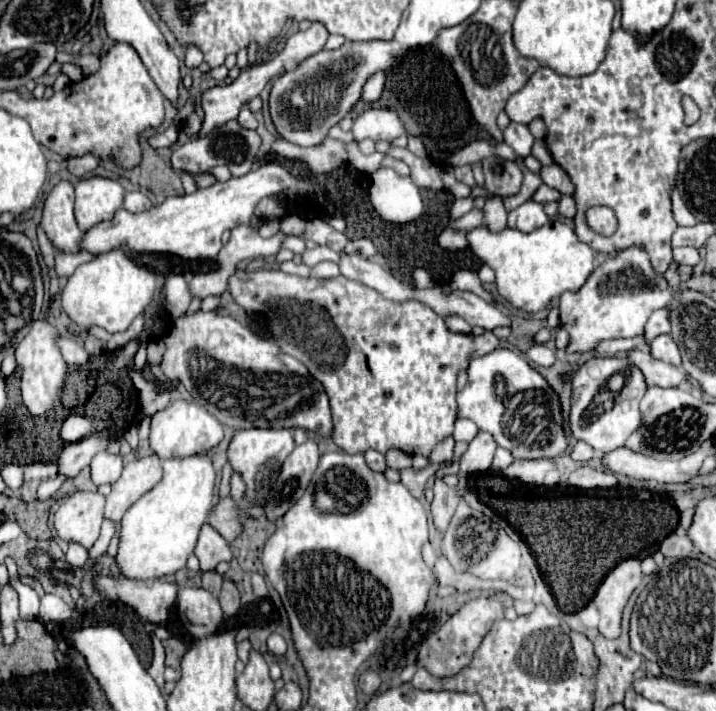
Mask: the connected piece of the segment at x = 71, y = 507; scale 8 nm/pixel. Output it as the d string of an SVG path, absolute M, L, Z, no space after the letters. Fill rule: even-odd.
M75 492L55 512L57 536L65 542L77 542L91 550L99 538L105 498L99 492Z

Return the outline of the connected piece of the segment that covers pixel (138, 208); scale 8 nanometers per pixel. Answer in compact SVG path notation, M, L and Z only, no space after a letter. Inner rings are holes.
M127 192L127 194L125 194L123 208L129 210L129 212L145 212L145 210L149 210L151 206L153 206L151 200L149 200L145 194L141 194L141 192Z

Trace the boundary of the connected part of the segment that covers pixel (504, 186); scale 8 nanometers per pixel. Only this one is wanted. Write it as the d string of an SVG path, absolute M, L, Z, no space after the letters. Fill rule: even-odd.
M491 156L483 160L485 170L485 188L497 196L515 196L521 190L523 174L515 162ZM499 162L499 172L497 172Z

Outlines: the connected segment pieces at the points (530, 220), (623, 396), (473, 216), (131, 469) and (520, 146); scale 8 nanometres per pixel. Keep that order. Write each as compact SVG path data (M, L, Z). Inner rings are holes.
M525 202L519 208L515 208L513 212L509 212L509 228L515 228L519 232L533 232L537 228L541 228L547 222L547 214L543 212L543 206L539 202Z
M589 358L587 362L583 362L575 376L573 376L573 396L571 396L571 416L569 416L569 426L571 432L577 440L583 440L587 444L591 444L595 448L595 452L605 454L611 452L619 446L625 444L625 440L635 432L635 428L639 426L639 400L643 398L645 392L645 382L641 380L639 370L635 370L625 358L617 360L617 358ZM613 374L625 374L625 386L621 388L619 396L615 394L613 406L611 408L595 408L595 398L605 390L607 380Z
M471 210L469 214L465 214L463 218L451 222L451 228L455 230L473 230L483 222L483 212L481 210Z
M145 456L127 462L121 478L111 486L105 516L119 522L133 502L137 502L143 494L161 482L161 476L163 470L157 456Z
M511 122L507 126L507 130L503 132L503 136L505 136L505 144L509 144L515 150L517 156L527 158L531 154L531 148L533 148L535 138L531 136L531 132L529 132L529 128L525 124Z

